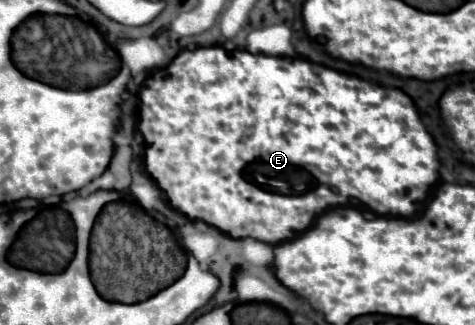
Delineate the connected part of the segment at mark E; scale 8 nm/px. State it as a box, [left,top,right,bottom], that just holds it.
[137,46,439,245]

